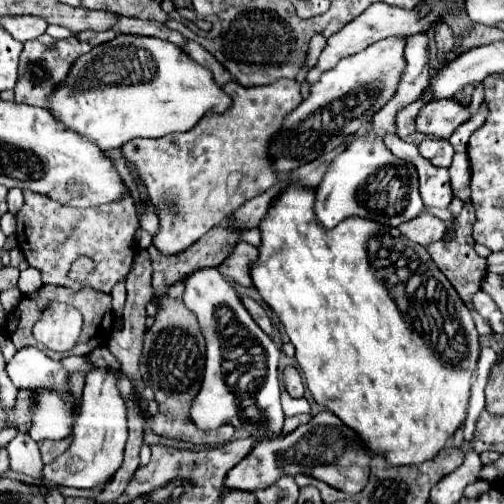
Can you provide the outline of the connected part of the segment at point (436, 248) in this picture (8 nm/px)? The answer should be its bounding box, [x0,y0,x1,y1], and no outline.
[427,202,491,336]

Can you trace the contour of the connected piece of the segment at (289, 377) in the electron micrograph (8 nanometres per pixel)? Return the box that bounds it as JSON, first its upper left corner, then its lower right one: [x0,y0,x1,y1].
[283,366,305,398]

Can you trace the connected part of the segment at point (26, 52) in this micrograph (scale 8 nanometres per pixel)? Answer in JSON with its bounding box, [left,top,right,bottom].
[15,34,91,108]

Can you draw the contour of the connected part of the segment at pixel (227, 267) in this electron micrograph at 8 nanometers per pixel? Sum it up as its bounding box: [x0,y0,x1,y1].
[219,242,259,288]

